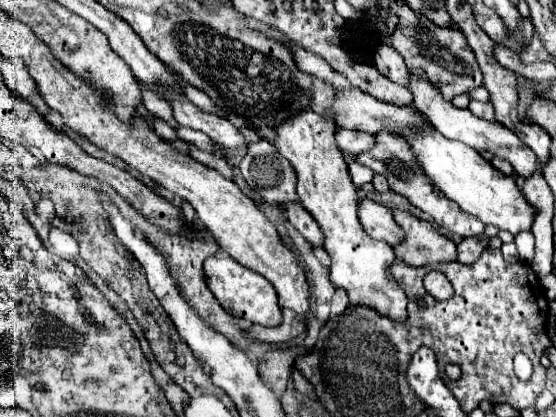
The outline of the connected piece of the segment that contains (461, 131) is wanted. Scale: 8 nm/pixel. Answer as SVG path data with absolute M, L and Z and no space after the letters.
M410 70L410 88L408 88L408 90L410 90L412 96L414 96L414 106L416 106L420 112L424 112L424 114L428 116L430 124L432 124L444 138L464 142L464 144L468 144L470 148L478 150L478 152L488 150L488 152L492 152L494 156L498 156L498 158L502 158L502 160L508 160L508 162L514 166L516 174L522 176L522 178L526 178L526 180L536 172L536 164L538 164L536 154L534 154L522 140L518 140L518 136L516 136L512 130L508 130L508 128L502 126L502 124L482 120L482 118L474 116L472 112L468 112L468 108L466 108L466 110L460 110L460 108L454 108L450 102L444 102L444 98L440 96L440 92L424 78L424 72L422 72L422 70L416 70L416 72Z

